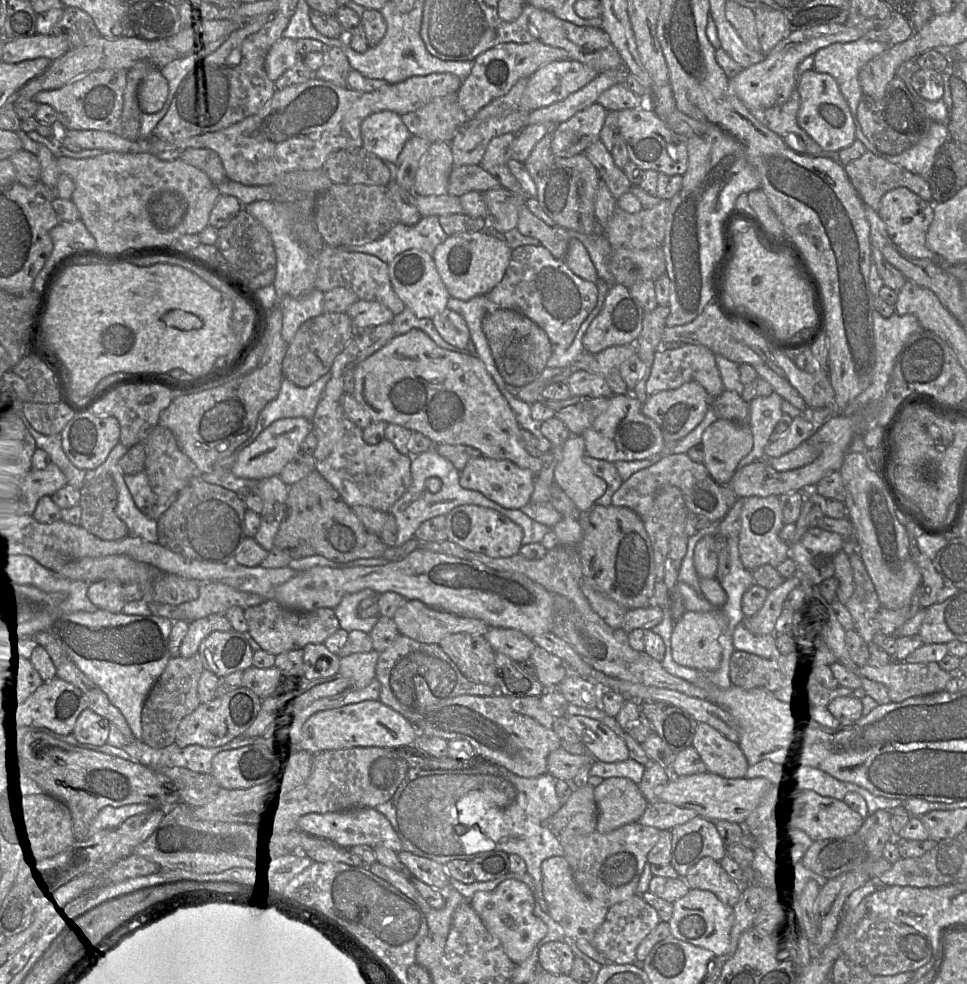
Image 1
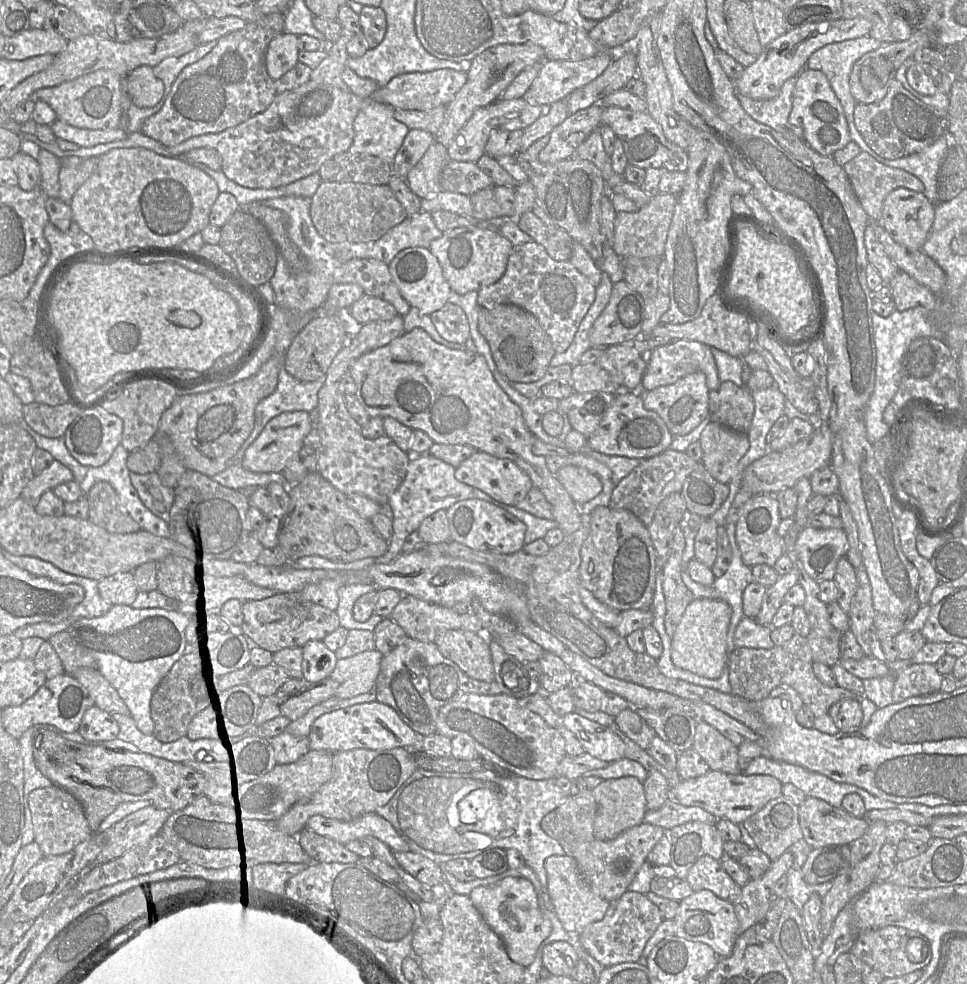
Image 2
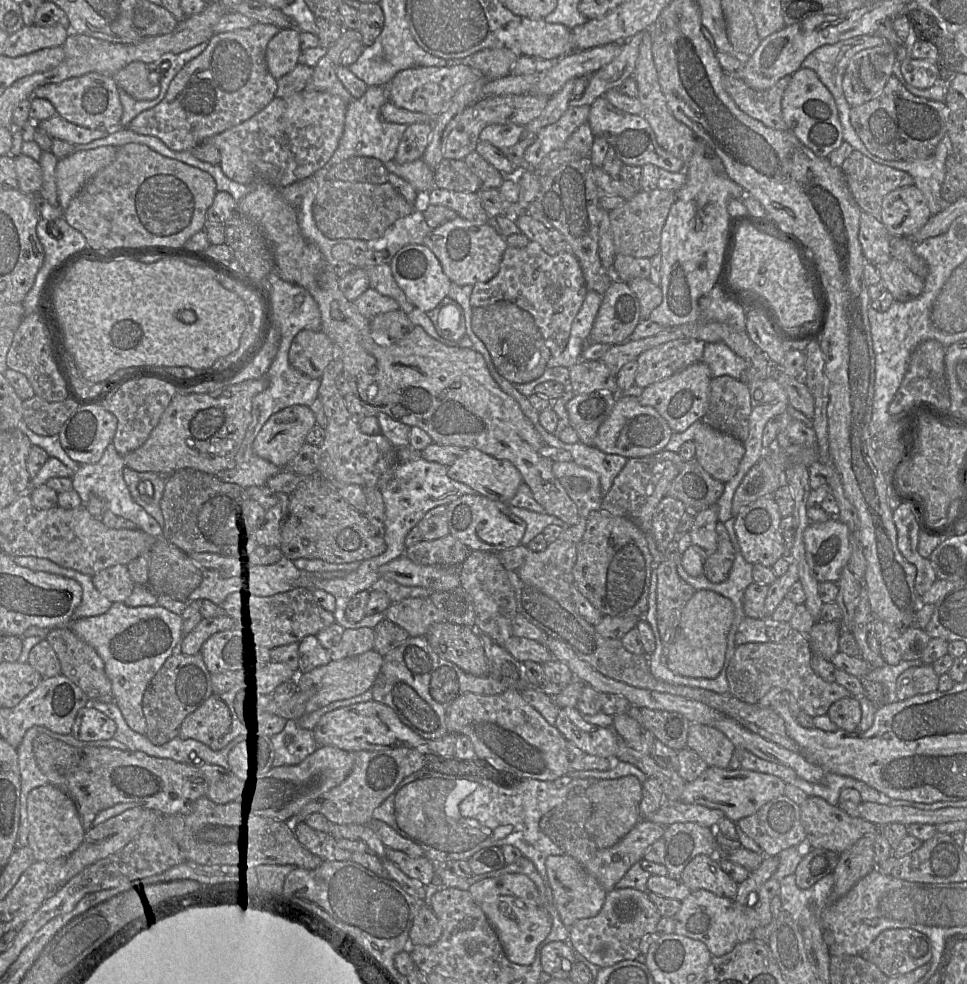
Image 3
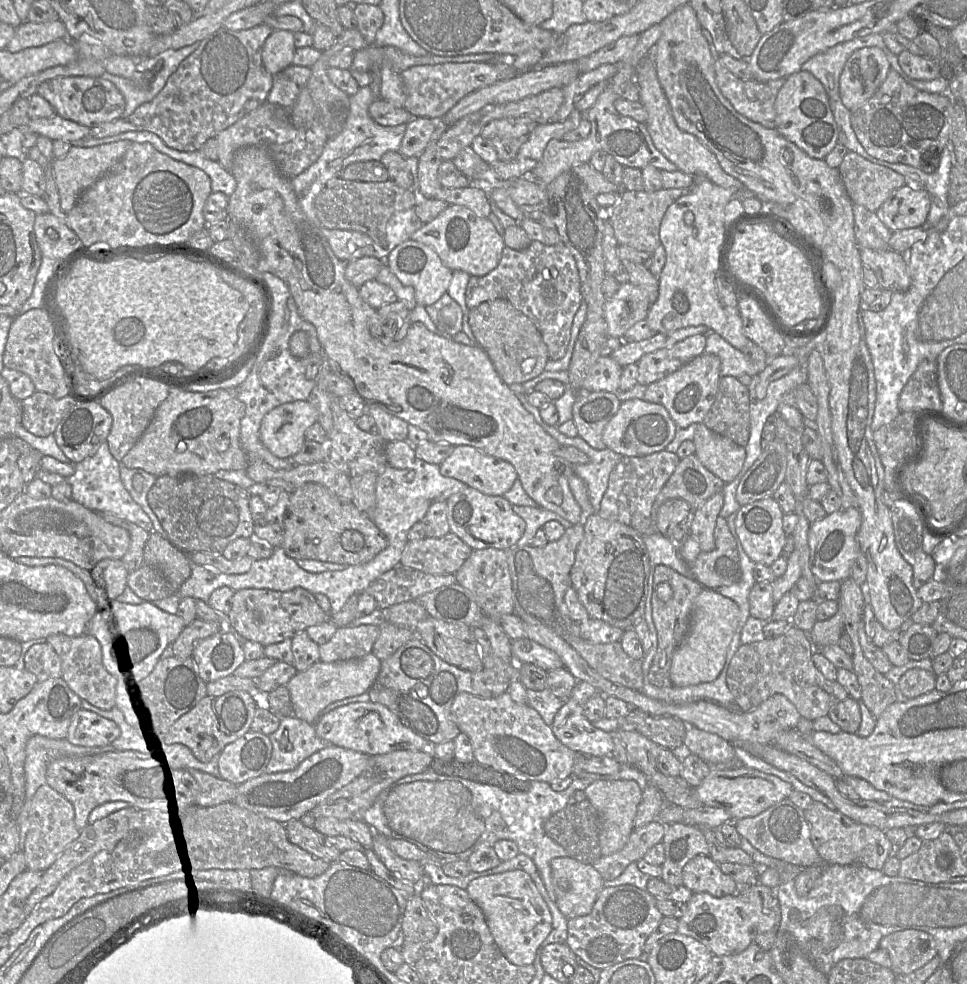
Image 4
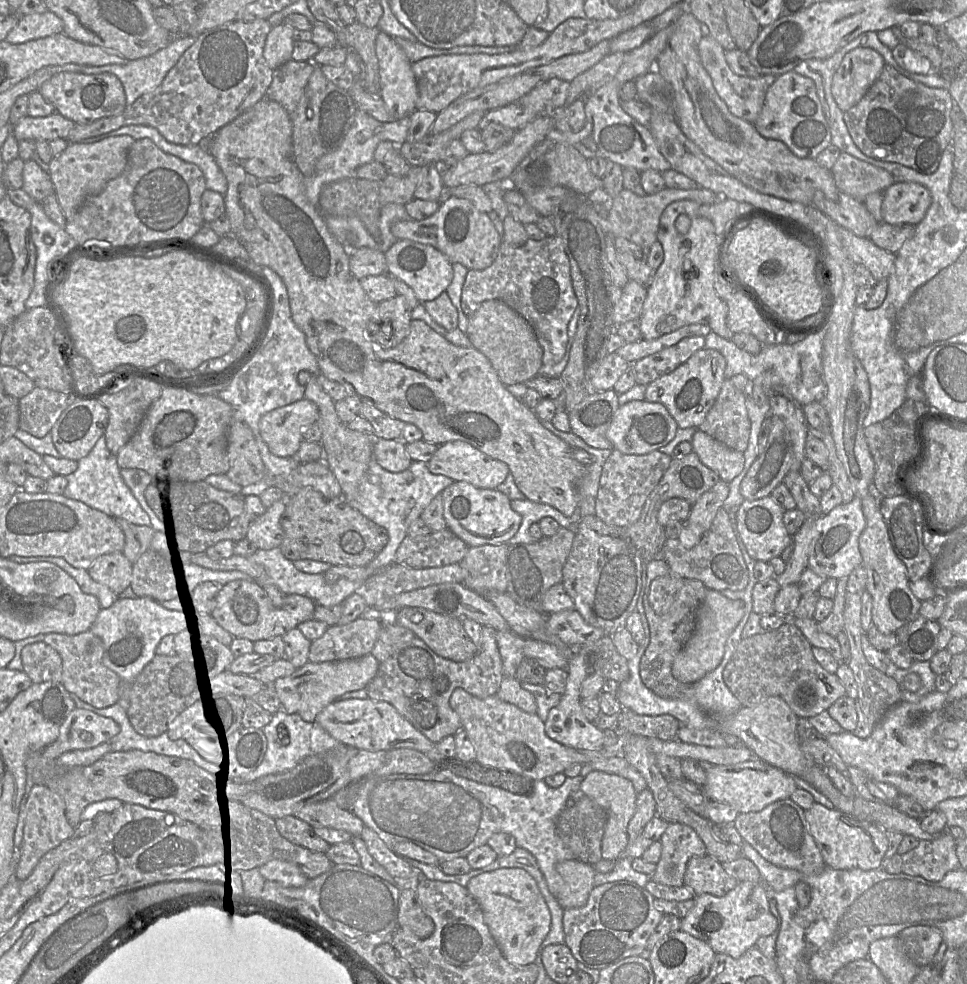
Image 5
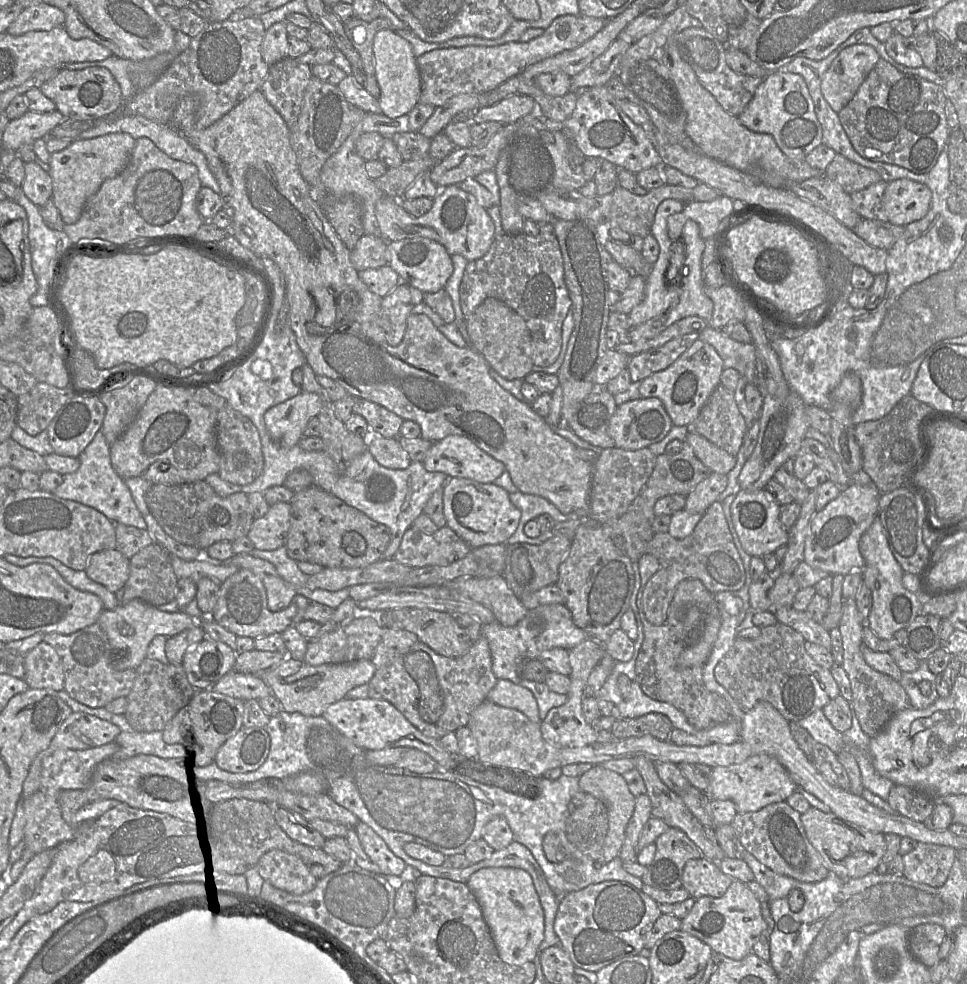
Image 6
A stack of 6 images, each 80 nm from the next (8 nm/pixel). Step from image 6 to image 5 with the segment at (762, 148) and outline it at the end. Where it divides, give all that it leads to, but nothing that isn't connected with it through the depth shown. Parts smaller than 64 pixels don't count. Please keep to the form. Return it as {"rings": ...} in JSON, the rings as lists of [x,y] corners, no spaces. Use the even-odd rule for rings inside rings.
{"rings":[[[684,9],[673,22],[673,31],[666,46],[659,54],[654,69],[671,85],[673,90],[673,115],[681,131],[694,142],[702,152],[718,163],[728,173],[749,188],[762,194],[780,199],[811,205],[816,191],[822,191],[825,197],[837,201],[838,190],[830,170],[820,166],[814,159],[799,158],[781,141],[763,137],[754,124],[733,115],[726,103],[713,87],[711,77],[703,67],[697,46],[702,38],[700,22]]]}

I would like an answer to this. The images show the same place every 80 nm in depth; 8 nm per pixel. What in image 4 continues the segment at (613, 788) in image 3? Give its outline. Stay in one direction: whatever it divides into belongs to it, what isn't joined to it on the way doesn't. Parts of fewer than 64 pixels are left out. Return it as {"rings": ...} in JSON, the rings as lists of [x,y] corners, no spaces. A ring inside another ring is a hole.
{"rings":[[[594,780],[585,790],[586,798],[600,819],[599,845],[602,856],[611,855],[624,847],[634,828],[642,791],[634,780]]]}

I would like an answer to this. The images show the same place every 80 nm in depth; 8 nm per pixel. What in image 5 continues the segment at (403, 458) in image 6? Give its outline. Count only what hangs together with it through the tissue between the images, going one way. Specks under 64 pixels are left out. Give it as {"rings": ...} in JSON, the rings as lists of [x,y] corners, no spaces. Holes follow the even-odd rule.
{"rings":[[[375,437],[373,459],[392,473],[400,473],[408,469],[412,463],[406,451],[406,443],[402,439],[386,440]]]}

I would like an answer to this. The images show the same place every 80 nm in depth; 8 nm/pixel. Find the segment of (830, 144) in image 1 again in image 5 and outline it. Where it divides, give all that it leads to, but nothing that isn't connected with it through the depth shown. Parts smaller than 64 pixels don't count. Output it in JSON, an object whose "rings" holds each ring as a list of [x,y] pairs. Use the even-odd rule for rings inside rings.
{"rings":[[[789,71],[775,77],[754,122],[765,138],[783,142],[799,158],[814,159],[831,144],[831,132],[812,79]]]}

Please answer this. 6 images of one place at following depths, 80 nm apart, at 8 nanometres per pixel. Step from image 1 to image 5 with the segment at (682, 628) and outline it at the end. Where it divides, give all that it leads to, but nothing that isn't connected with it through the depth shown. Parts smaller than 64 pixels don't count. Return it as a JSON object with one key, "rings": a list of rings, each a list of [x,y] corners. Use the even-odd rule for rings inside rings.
{"rings":[[[708,590],[697,610],[693,634],[673,662],[674,678],[685,684],[692,684],[713,671],[721,663],[727,640],[743,616],[744,608],[739,608],[739,601],[730,600],[718,591]]]}

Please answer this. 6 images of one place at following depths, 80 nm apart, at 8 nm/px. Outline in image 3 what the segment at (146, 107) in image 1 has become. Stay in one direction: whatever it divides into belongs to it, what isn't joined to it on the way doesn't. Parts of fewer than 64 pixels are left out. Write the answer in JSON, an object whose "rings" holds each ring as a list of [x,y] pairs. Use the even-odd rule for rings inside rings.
{"rings":[[[131,62],[117,73],[113,75],[114,81],[118,87],[127,92],[131,97],[136,100],[152,100],[156,98],[160,93],[160,77],[161,77],[161,65],[159,67],[160,72],[150,72],[146,68],[146,64],[143,62]]]}

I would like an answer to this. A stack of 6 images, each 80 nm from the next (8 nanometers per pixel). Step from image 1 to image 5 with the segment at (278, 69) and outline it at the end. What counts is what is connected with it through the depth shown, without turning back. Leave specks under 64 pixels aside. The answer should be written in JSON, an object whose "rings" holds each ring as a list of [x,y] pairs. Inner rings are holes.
{"rings":[[[281,23],[269,31],[265,40],[263,56],[266,64],[272,70],[291,59],[294,44],[293,29],[291,26]]]}

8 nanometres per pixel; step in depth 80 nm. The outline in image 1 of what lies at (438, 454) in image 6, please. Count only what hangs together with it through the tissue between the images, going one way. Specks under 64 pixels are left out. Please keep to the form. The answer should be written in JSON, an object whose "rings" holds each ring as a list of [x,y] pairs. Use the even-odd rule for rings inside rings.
{"rings":[[[480,456],[471,459],[460,472],[461,487],[482,493],[489,500],[506,509],[521,509],[531,500],[535,487],[535,475],[509,460],[495,460]]]}

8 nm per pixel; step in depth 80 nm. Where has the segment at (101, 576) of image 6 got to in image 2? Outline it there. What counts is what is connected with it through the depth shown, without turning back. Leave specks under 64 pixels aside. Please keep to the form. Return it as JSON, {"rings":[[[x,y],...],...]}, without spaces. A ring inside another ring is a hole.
{"rings":[[[118,572],[97,581],[101,598],[110,605],[129,605],[138,593],[130,572]]]}

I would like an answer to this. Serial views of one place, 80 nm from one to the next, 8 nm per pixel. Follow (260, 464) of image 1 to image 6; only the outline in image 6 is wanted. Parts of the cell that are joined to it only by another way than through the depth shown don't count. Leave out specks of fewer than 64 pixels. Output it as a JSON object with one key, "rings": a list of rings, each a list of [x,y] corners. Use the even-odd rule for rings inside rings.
{"rings":[[[301,391],[295,397],[277,404],[264,414],[264,422],[270,437],[282,447],[298,445],[303,431],[322,407],[316,393]]]}

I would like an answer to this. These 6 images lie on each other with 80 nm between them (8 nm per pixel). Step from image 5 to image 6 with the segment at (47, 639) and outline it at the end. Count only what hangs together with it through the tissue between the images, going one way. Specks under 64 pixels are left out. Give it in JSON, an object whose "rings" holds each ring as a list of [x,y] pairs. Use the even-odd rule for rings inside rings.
{"rings":[[[97,623],[68,635],[47,633],[43,642],[59,655],[64,673],[64,691],[75,701],[91,708],[103,708],[114,699],[130,693],[136,669],[116,670],[112,667],[107,635]]]}

